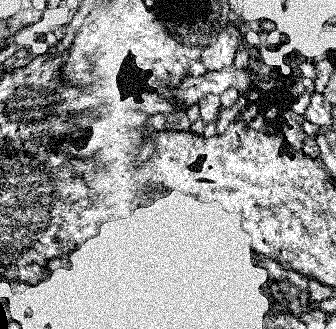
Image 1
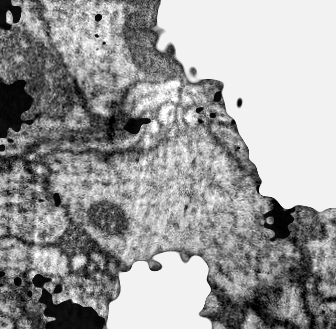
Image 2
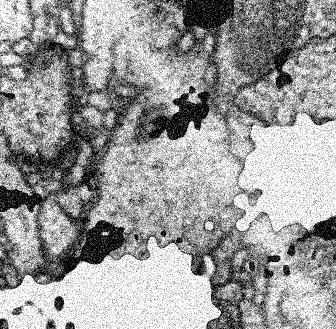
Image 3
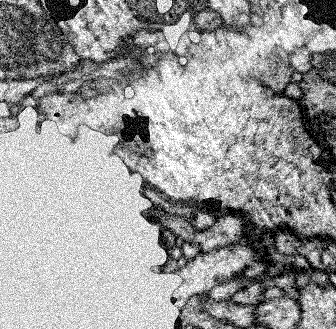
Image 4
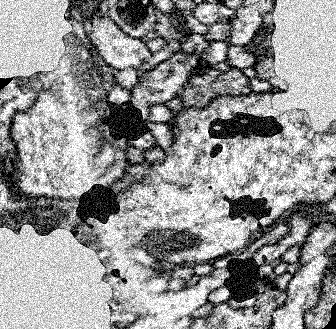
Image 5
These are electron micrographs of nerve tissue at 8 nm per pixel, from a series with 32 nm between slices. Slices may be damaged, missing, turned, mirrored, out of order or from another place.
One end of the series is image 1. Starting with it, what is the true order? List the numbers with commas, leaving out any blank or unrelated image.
1, 5, 4, 2, 3

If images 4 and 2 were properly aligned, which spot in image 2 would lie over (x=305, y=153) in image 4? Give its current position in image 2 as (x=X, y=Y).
(x=276, y=248)

